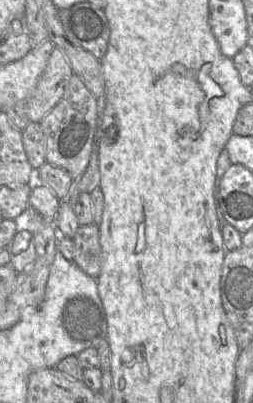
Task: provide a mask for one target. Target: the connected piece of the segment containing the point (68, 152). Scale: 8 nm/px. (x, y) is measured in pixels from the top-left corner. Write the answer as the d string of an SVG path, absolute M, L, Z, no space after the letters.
M71 76L61 100L40 125L46 141L46 163L66 170L77 180L88 166L97 126L97 98L79 76Z

